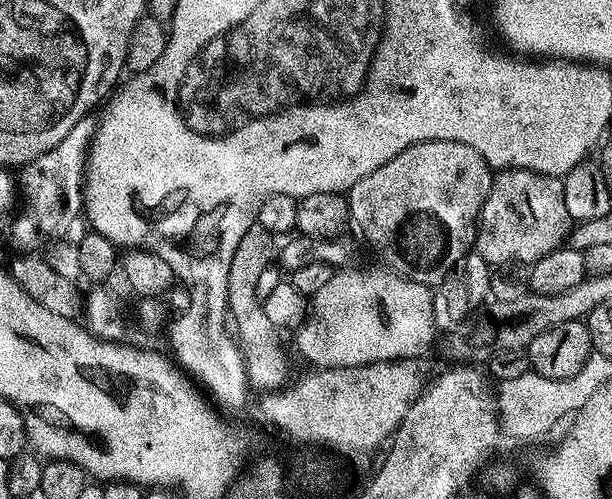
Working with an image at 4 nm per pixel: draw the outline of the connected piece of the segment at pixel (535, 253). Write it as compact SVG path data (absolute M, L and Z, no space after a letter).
M502 169L494 176L491 183L491 191L487 195L487 199L481 208L481 220L477 222L477 239L475 242L475 253L483 258L490 267L496 265L509 265L512 261L522 261L525 267L533 264L534 261L543 259L543 255L551 255L551 251L562 248L569 240L571 232L571 222L567 215L567 203L563 203L563 180L559 177L552 177L551 175L543 175L536 173L530 169Z

